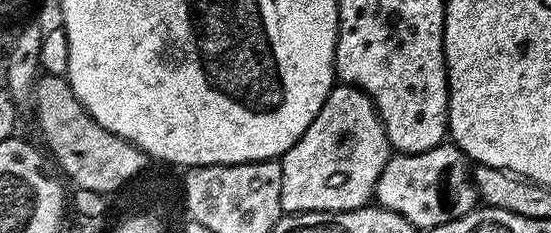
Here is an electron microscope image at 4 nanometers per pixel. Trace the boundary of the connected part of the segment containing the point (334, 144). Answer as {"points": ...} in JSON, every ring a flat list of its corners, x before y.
{"points":[[336,85,300,141,282,156,280,205,283,212,351,211,374,199,376,181,392,148,373,101,353,85]]}

